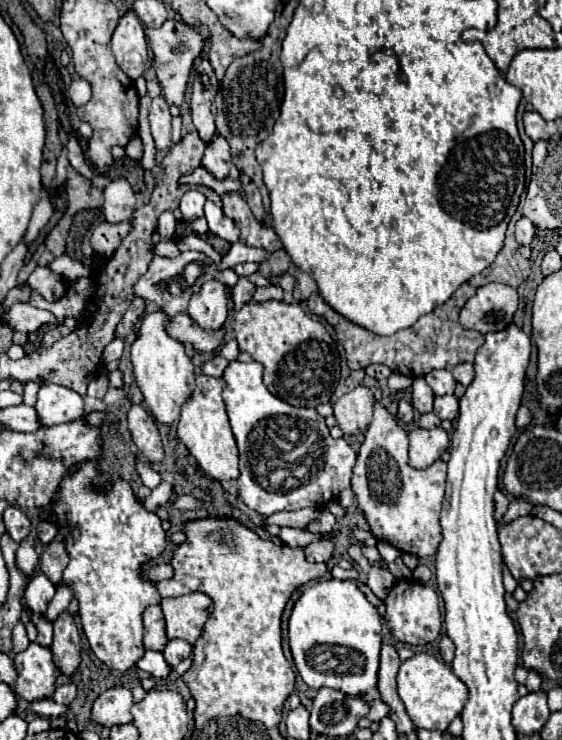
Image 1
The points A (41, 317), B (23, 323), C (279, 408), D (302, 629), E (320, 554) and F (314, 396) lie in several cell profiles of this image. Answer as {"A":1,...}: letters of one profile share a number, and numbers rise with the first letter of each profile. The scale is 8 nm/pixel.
{"A":1,"B":1,"C":2,"D":3,"E":4,"F":5}

